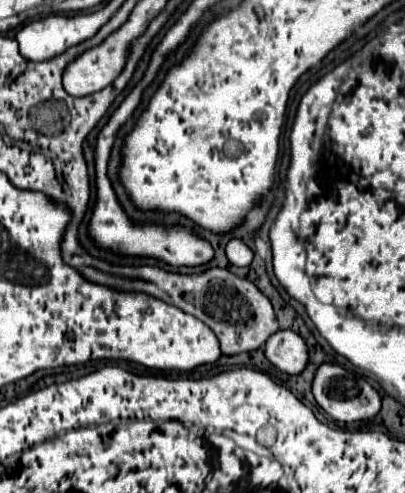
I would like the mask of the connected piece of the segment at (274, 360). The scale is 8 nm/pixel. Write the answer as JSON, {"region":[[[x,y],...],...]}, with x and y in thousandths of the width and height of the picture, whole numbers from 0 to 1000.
{"region":[[[686,671],[657,688],[657,728],[711,761],[741,757],[760,736],[760,708],[751,688],[726,671]]]}

